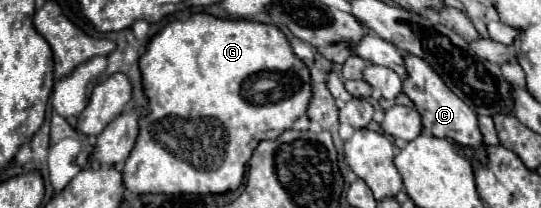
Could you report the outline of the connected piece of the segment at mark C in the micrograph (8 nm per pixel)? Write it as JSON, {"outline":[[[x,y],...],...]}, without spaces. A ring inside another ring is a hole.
{"outline":[[[404,53],[404,65],[406,65],[406,79],[402,81],[402,91],[416,105],[416,111],[422,117],[422,125],[434,137],[454,137],[454,141],[462,141],[462,145],[482,145],[482,133],[478,129],[476,113],[446,87],[446,83],[438,77],[438,73],[434,73],[434,69],[422,57],[410,53]]]}

